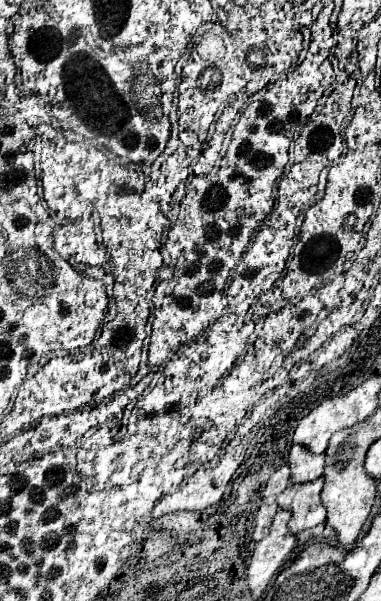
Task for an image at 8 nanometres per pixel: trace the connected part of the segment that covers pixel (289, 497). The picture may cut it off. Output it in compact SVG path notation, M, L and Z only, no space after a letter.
M318 478L312 482L302 482L302 484L290 484L278 496L280 508L292 512L288 528L294 534L314 528L316 524L326 520L326 506L320 502L322 484L324 484L324 478Z

